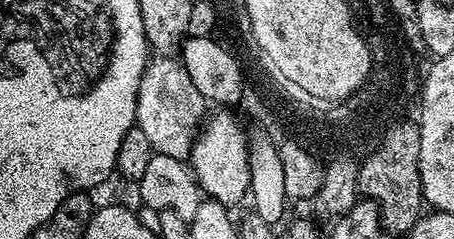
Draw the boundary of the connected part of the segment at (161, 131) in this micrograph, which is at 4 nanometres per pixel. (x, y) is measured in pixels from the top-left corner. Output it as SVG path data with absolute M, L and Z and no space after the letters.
M157 55L146 64L145 74L139 79L135 126L147 135L154 153L171 155L180 161L188 160L207 115L205 108L205 98L176 56Z

